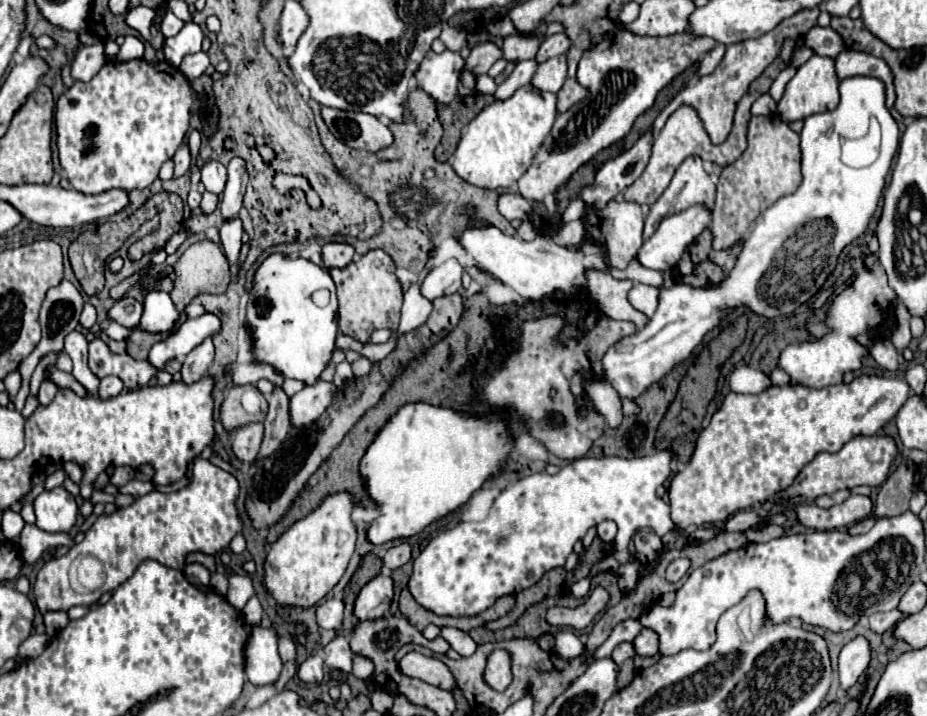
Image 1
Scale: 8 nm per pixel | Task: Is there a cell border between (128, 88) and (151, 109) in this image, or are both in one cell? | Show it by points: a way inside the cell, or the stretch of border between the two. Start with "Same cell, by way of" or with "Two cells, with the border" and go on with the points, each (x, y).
Same cell, by way of (151, 101)

